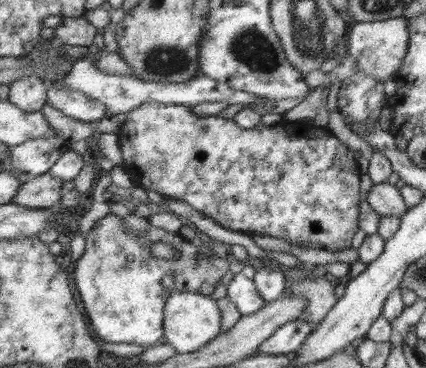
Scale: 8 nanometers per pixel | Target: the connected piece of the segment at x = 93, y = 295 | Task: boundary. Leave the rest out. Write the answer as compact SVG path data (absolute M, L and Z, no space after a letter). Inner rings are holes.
M112 210L95 222L85 240L84 253L75 261L73 275L82 301L87 305L93 330L103 342L143 347L158 344L166 333L164 319L167 301L171 297L171 291L163 285L165 275L175 277L179 292L210 296L223 275L230 272L227 259L199 253L198 247L184 239L178 231L169 232L151 226L144 233L134 233L126 229L124 218ZM160 241L179 248L180 258L157 257L152 247Z

